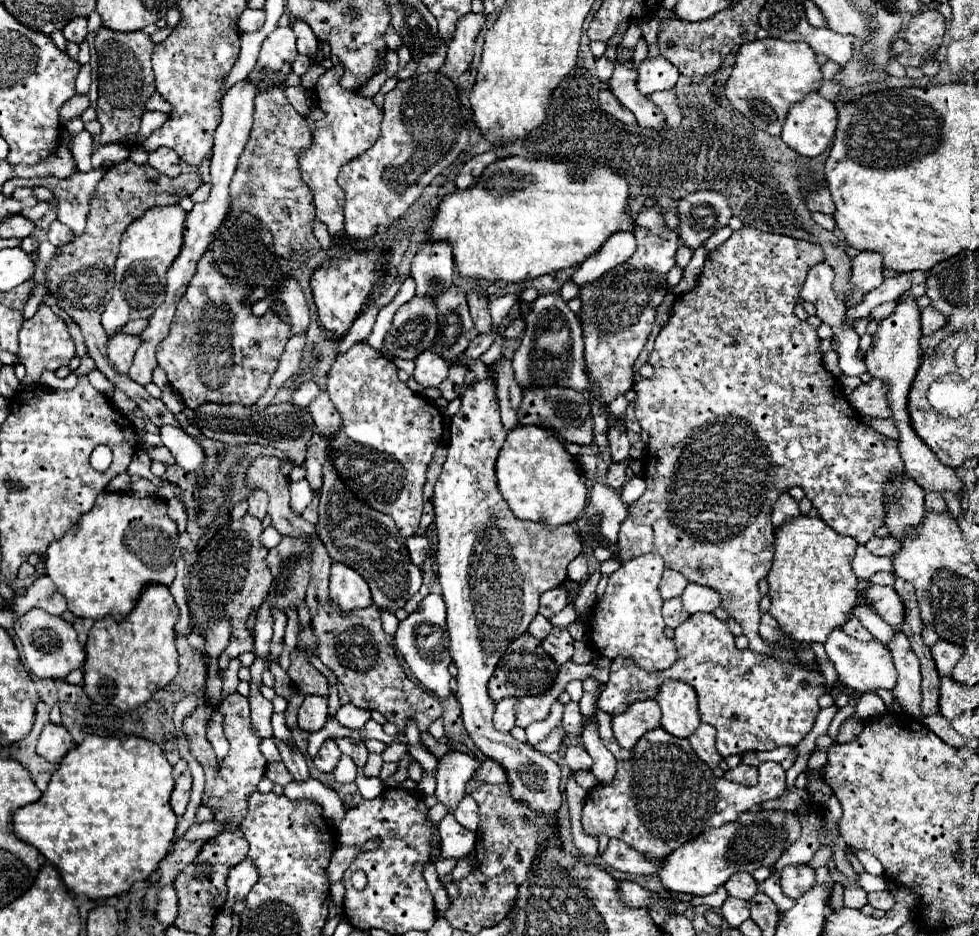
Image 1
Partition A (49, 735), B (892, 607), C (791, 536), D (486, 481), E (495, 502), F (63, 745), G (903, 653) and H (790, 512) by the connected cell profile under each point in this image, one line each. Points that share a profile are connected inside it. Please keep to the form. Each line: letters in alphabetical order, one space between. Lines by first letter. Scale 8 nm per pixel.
A F
B
C
D E
G
H

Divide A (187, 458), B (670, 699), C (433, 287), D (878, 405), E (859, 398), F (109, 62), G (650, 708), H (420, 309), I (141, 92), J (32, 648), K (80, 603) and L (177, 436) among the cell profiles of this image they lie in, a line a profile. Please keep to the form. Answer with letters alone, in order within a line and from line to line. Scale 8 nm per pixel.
A L
B
C
D E
F I
G
H
J
K

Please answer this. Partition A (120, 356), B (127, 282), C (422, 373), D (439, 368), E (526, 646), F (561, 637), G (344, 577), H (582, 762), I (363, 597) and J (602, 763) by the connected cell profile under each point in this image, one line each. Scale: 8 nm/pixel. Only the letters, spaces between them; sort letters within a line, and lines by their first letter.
A
B
C D
E
F
G I
H
J

